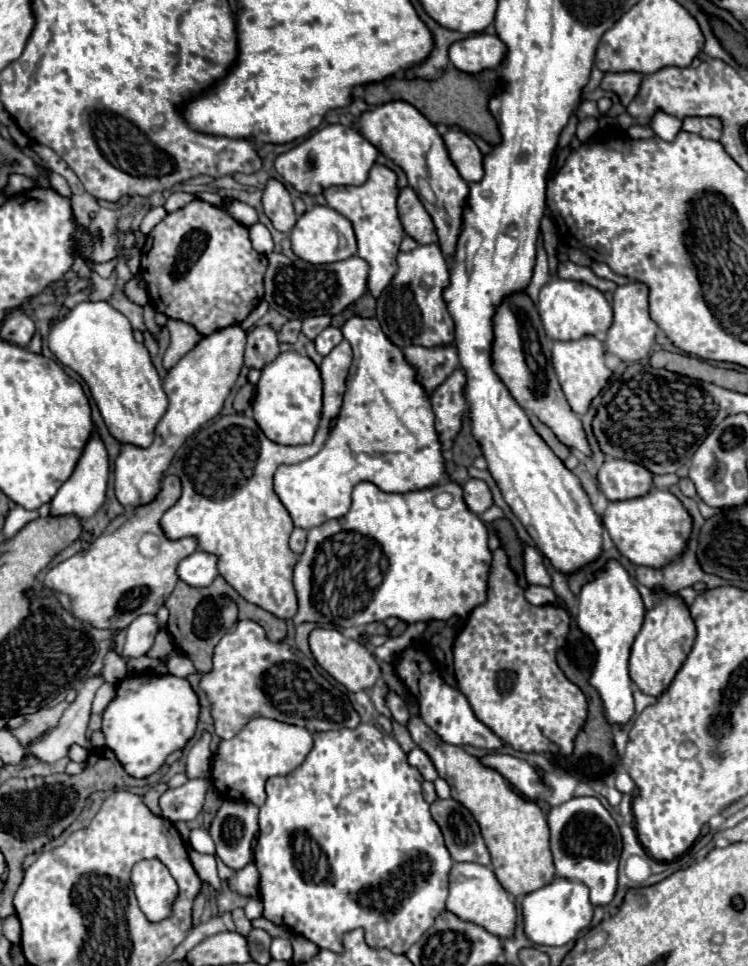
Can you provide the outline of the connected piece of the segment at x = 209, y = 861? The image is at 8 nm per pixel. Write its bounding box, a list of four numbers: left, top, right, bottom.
[189,850,222,890]

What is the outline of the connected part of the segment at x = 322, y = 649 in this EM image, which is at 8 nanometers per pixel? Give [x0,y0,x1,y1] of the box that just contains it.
[309,628,381,692]

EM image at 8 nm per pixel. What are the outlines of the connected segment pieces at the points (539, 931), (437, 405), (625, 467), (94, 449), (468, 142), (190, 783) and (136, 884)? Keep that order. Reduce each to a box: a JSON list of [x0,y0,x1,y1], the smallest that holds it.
[[523,878,593,946],[431,367,467,448],[597,458,651,500],[51,434,109,520],[443,128,483,182],[159,780,209,822],[131,860,177,922]]

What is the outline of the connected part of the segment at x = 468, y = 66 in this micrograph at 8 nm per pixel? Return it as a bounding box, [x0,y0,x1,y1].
[449,34,505,74]

